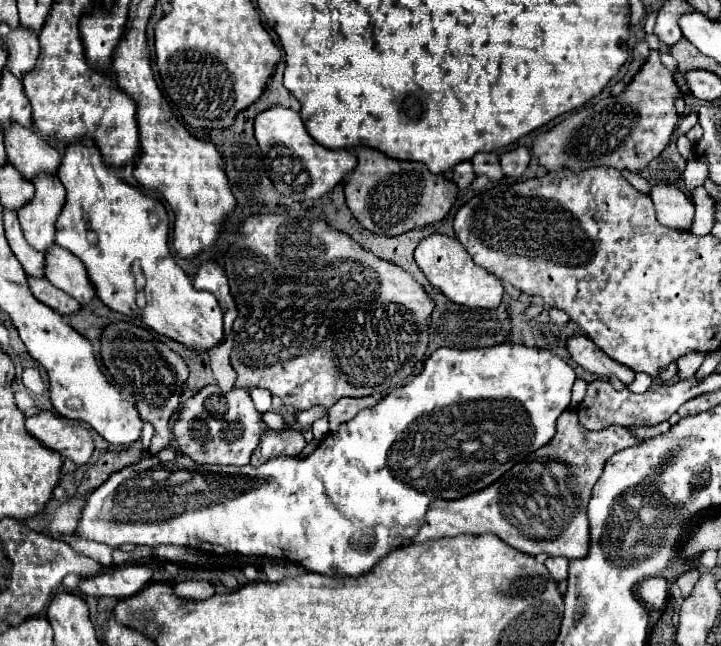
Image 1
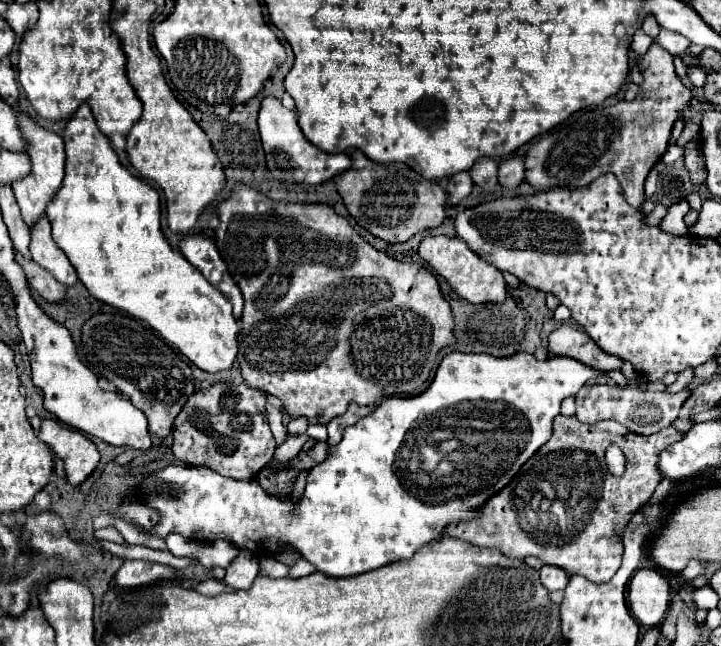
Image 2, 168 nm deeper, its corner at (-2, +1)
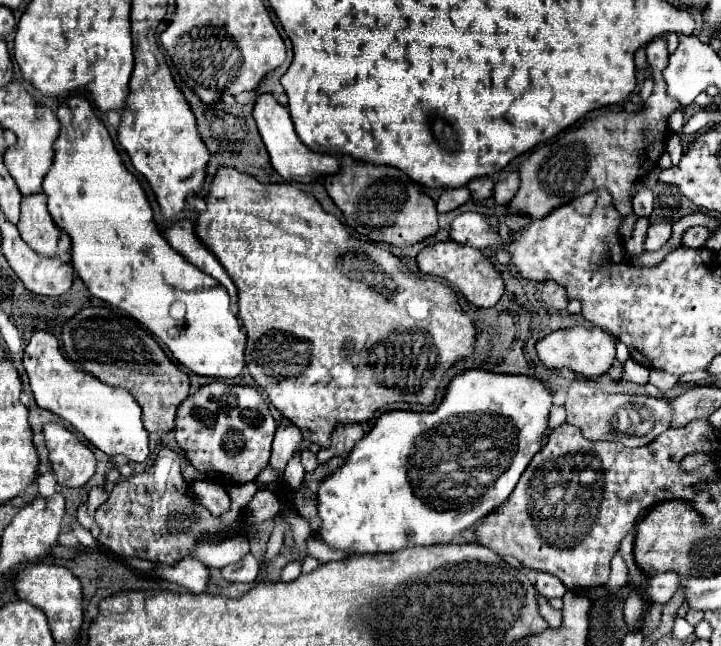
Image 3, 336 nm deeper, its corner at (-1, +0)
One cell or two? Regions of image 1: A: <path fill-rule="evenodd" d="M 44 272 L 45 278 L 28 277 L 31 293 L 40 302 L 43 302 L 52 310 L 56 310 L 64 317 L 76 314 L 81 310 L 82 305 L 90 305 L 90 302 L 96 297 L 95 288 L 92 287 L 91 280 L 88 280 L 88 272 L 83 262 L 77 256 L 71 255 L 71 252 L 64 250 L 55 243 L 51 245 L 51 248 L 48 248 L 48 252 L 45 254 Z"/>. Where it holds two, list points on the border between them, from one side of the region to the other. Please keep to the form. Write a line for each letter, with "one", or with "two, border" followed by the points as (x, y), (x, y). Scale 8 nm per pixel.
A: two, border (44, 278), (63, 291), (82, 304)

